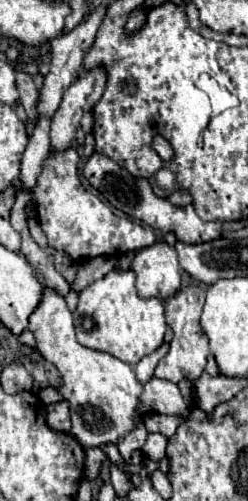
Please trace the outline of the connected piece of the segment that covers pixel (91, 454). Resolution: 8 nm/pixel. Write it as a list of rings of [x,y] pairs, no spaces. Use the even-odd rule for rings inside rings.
[[[99,447],[85,449],[85,475],[87,475],[87,479],[95,479],[99,475],[99,467],[101,467],[103,457],[105,457],[105,453]]]

